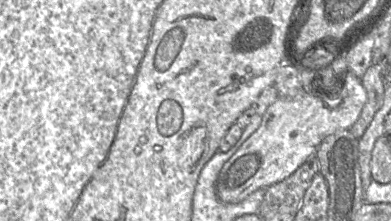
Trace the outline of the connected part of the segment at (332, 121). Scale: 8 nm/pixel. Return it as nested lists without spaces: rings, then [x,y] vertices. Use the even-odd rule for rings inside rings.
[[[352,72],[333,88],[317,88],[294,98],[278,99],[268,107],[259,128],[243,143],[222,167],[217,183],[218,198],[229,204],[242,202],[261,188],[278,183],[294,173],[311,156],[321,142],[338,130],[350,129],[367,102],[367,92],[360,78]]]

